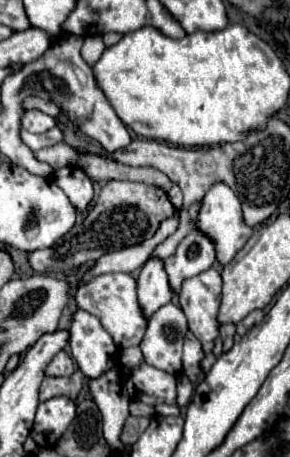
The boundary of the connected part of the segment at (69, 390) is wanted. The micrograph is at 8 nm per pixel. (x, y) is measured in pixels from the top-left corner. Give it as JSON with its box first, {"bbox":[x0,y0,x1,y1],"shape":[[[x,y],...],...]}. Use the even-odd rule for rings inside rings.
{"bbox":[39,372,83,402],"shape":[[[75,372],[71,378],[51,378],[51,376],[45,376],[43,384],[41,384],[41,394],[39,394],[39,400],[45,402],[53,396],[71,396],[75,398],[81,390],[81,384],[83,384],[83,376],[81,372]]]}

